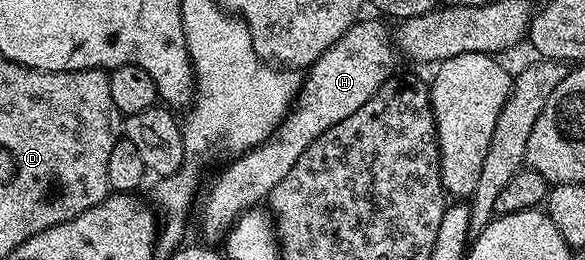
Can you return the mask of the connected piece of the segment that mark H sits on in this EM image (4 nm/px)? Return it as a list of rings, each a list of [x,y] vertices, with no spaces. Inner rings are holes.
[[[366,19],[355,22],[327,52],[320,54],[315,64],[310,65],[302,87],[298,89],[298,98],[294,101],[293,109],[287,112],[286,119],[279,124],[277,130],[264,143],[257,144],[252,150],[233,157],[227,163],[230,165],[219,174],[218,181],[207,194],[206,205],[202,208],[202,236],[206,239],[203,241],[225,241],[226,233],[237,222],[239,216],[261,205],[269,197],[276,182],[280,182],[280,178],[284,178],[284,174],[288,174],[288,170],[296,166],[296,158],[300,158],[300,154],[304,154],[304,150],[308,150],[308,146],[312,146],[312,142],[316,142],[316,138],[320,138],[324,130],[336,126],[336,122],[344,122],[348,114],[356,114],[356,110],[360,110],[360,106],[364,106],[364,102],[368,102],[368,98],[372,98],[380,90],[380,86],[384,86],[384,82],[395,75],[394,67],[397,66],[398,60],[400,61],[400,56],[396,51],[391,29],[389,32],[380,21]]]

